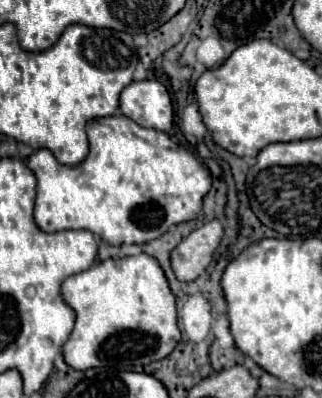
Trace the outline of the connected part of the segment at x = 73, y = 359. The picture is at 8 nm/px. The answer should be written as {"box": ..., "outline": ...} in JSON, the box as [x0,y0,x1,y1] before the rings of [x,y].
{"box":[63,255,181,371],"outline":[[[151,255],[137,257],[121,257],[121,259],[105,259],[87,271],[71,275],[63,283],[63,299],[77,313],[77,321],[71,337],[63,345],[63,357],[67,365],[77,371],[85,371],[91,367],[119,367],[133,369],[141,365],[149,365],[167,357],[177,343],[181,341],[181,331],[177,327],[177,311],[175,311],[175,295],[169,289],[167,277],[161,271],[161,265]]]}

